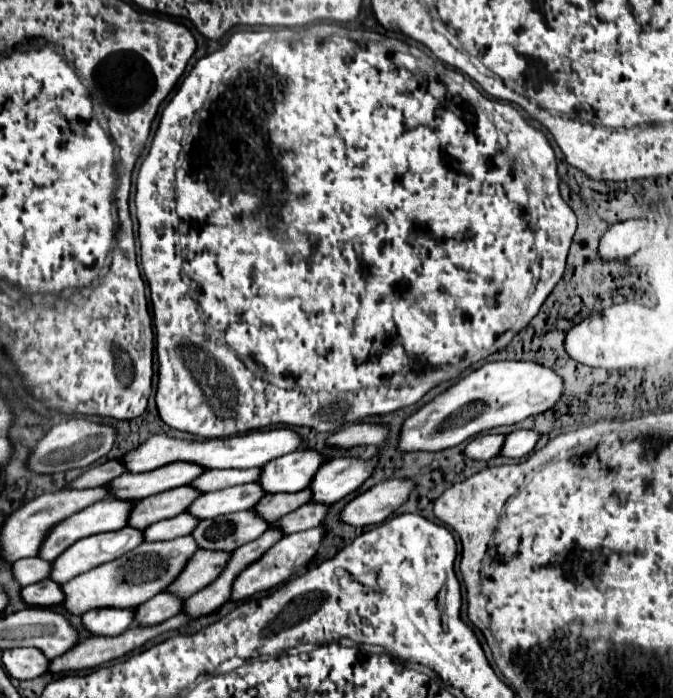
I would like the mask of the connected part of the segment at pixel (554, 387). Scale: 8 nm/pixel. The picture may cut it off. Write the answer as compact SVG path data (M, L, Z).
M489 361L411 413L401 425L397 449L401 453L443 451L493 427L513 425L543 413L561 395L561 377L543 365L529 361Z

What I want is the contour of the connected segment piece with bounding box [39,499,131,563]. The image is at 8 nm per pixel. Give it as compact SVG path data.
M103 499L99 503L93 503L91 507L85 507L83 511L77 511L75 515L63 519L61 523L49 529L47 537L41 543L39 557L51 563L69 545L73 545L83 537L119 531L119 527L127 525L129 511L131 501L117 501L117 499Z

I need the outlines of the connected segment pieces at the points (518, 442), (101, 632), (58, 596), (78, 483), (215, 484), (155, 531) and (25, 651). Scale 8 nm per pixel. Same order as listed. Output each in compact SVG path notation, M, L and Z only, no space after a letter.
M535 431L509 433L509 435L505 435L505 441L503 441L503 447L501 447L499 455L511 457L511 459L521 459L521 457L525 457L525 455L529 455L533 451L539 437L541 435L535 433Z
M103 607L99 611L87 611L87 615L81 617L83 627L97 637L115 637L123 633L133 623L133 609L131 611L119 611L113 607Z
M43 579L35 585L23 587L21 599L31 607L51 607L63 601L63 593L57 583L51 583L51 579Z
M107 461L103 465L97 465L89 471L85 471L83 475L79 475L77 479L73 479L71 483L65 485L65 489L87 489L87 487L101 487L103 483L107 485L111 479L119 477L121 473L125 473L125 467L121 461Z
M213 469L203 471L199 477L195 477L191 481L191 487L201 493L209 493L231 485L253 483L255 479L259 479L259 469Z
M181 513L171 519L163 519L159 523L153 523L151 527L143 529L143 541L169 541L175 537L189 535L191 529L195 529L197 519L191 519L191 515Z
M23 647L23 649L7 649L3 651L3 667L5 671L21 681L35 679L47 671L49 659L33 647Z

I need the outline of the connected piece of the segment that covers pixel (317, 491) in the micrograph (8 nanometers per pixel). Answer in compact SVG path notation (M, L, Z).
M339 457L321 463L309 483L311 503L331 505L345 495L357 491L377 465L377 457L361 461L355 457Z

